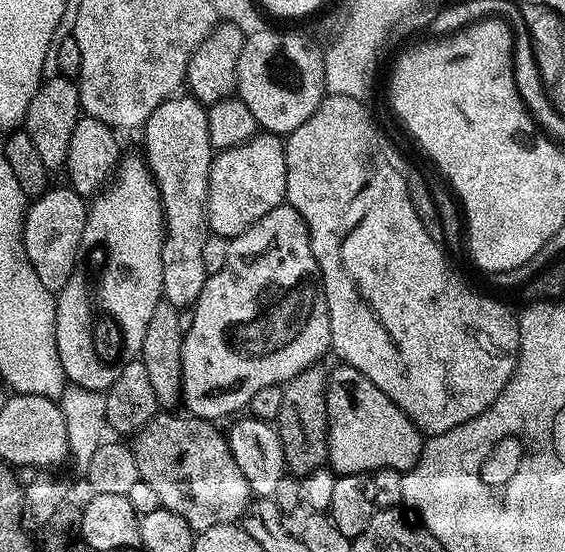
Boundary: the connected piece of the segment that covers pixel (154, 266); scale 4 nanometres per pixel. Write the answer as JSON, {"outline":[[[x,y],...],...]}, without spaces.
{"outline":[[[123,156],[116,165],[116,175],[118,178],[93,198],[94,202],[90,201],[86,210],[86,226],[84,227],[84,235],[82,236],[83,246],[99,245],[106,252],[106,266],[102,269],[102,286],[99,287],[98,293],[102,296],[102,305],[108,312],[114,316],[114,321],[118,324],[118,329],[122,332],[122,341],[126,344],[126,349],[130,355],[141,354],[142,344],[144,343],[144,331],[148,331],[148,323],[152,320],[152,315],[156,311],[156,307],[163,300],[162,295],[162,280],[164,279],[164,271],[162,270],[162,248],[164,247],[164,239],[166,237],[166,216],[162,213],[162,195],[158,190],[158,182],[151,172],[149,164],[141,157],[126,157]]]}

